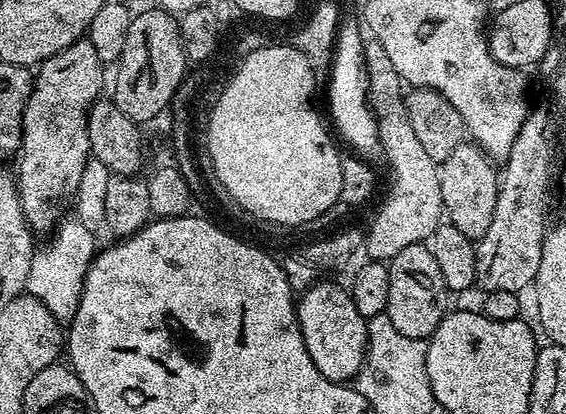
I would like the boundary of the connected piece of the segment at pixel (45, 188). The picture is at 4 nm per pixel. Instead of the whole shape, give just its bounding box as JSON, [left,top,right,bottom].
[16,37,103,233]

